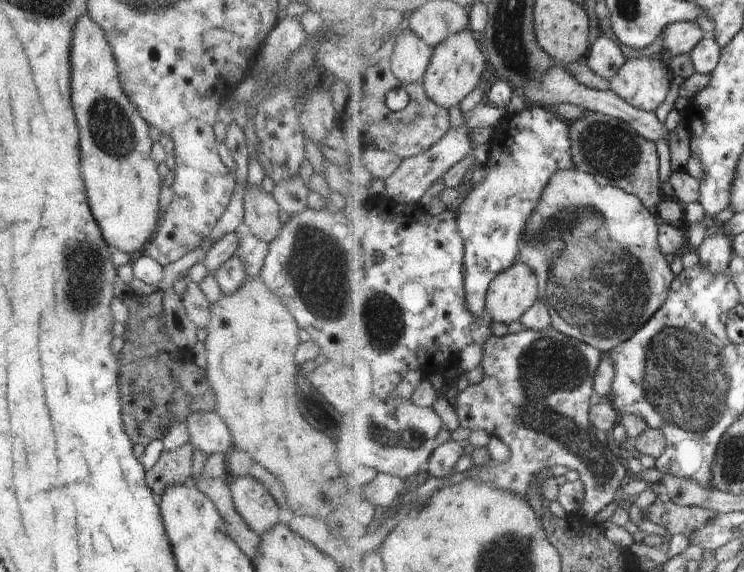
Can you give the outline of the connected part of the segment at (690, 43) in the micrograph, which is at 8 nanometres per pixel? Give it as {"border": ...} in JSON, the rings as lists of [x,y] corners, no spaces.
{"border":[[[678,21],[667,28],[663,38],[664,48],[668,49],[672,56],[690,55],[691,52],[708,35],[696,23],[696,21]]]}

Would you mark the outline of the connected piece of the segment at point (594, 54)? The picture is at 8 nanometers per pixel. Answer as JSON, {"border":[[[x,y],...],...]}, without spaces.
{"border":[[[602,34],[592,44],[586,60],[600,76],[613,79],[623,70],[628,59],[622,50],[622,46],[616,44],[616,40]]]}

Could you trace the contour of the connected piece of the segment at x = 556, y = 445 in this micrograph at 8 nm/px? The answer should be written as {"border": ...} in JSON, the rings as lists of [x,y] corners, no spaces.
{"border":[[[553,326],[541,331],[532,329],[521,330],[519,333],[510,333],[504,337],[492,335],[491,338],[485,342],[483,350],[484,358],[482,360],[482,364],[485,368],[485,379],[479,385],[470,384],[467,389],[460,392],[457,400],[456,412],[461,422],[461,428],[470,428],[472,431],[488,431],[492,436],[496,436],[509,446],[512,456],[508,462],[498,462],[498,464],[492,468],[478,468],[476,466],[474,470],[466,472],[467,477],[470,479],[482,479],[483,481],[494,483],[501,489],[508,489],[520,493],[523,497],[527,498],[529,490],[537,483],[535,481],[536,476],[538,476],[544,468],[550,468],[550,466],[554,466],[555,464],[567,466],[570,469],[577,470],[580,474],[580,479],[584,481],[587,499],[585,502],[585,510],[582,512],[581,516],[586,520],[589,519],[592,521],[596,518],[596,516],[598,516],[598,514],[600,514],[600,512],[602,512],[602,510],[604,510],[604,508],[608,508],[612,502],[619,500],[621,489],[623,487],[622,482],[624,482],[626,474],[631,474],[627,468],[624,457],[622,457],[614,447],[611,434],[601,431],[593,424],[592,419],[590,418],[592,406],[590,402],[592,402],[592,396],[594,396],[595,391],[595,376],[599,370],[601,362],[604,359],[603,352],[595,346],[589,345],[584,341],[578,340],[577,338],[568,336],[567,334],[556,330]]]}

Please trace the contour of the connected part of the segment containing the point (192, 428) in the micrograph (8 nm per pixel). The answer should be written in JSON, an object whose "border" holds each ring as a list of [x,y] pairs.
{"border":[[[200,410],[190,413],[185,424],[188,428],[189,440],[195,449],[202,450],[208,456],[214,453],[222,453],[226,456],[233,438],[223,418],[216,411]]]}

